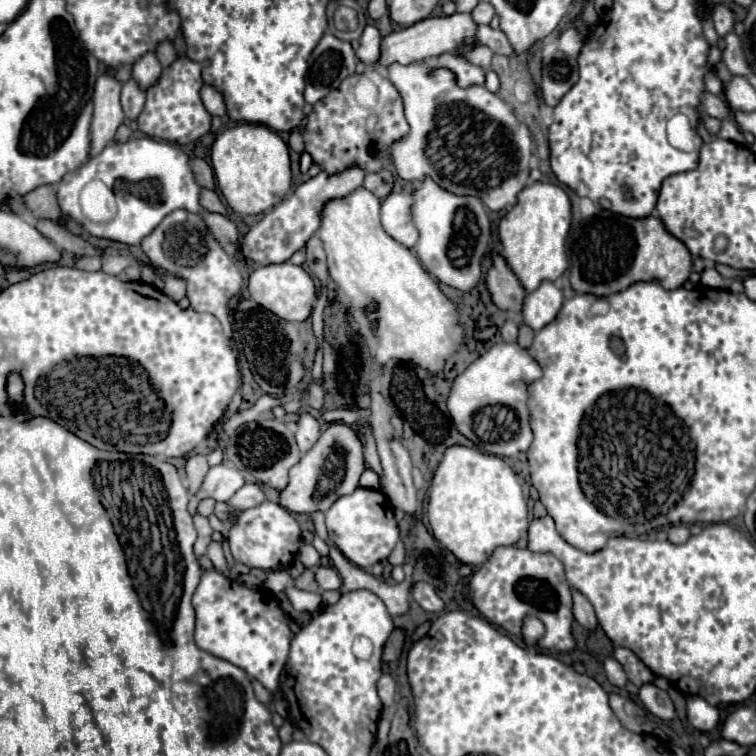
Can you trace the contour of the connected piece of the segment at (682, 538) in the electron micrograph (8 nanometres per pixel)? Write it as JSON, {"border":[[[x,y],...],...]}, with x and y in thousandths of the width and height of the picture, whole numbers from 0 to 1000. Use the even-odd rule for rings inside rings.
{"border":[[[889,696],[884,704],[884,714],[889,720],[905,720],[913,712],[913,704],[907,696]]]}

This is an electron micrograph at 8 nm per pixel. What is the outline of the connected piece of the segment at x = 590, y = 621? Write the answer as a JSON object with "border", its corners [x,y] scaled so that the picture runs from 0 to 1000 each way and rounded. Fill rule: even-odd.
{"border":[[[757,780],[757,791],[759,791],[759,817],[762,817],[762,823],[767,828],[772,828],[778,836],[788,836],[791,833],[791,817],[788,817],[783,799],[765,780]]]}

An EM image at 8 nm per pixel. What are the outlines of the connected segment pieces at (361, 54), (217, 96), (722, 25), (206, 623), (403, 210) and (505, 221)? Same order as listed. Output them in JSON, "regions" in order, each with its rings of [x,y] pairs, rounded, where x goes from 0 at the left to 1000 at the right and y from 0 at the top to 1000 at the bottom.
{"regions":[[[[484,34],[479,48],[476,48],[476,63],[471,66],[471,74],[487,85],[487,87],[495,87],[503,77],[503,42],[497,34]]],[[[272,111],[272,114],[265,119],[265,127],[267,127],[267,135],[270,135],[272,146],[275,146],[280,153],[296,153],[296,151],[299,151],[299,135],[296,135],[294,124],[291,124],[286,116],[280,116],[280,114]]],[[[947,8],[944,16],[942,16],[942,24],[944,24],[944,34],[947,34],[947,42],[950,48],[960,48],[971,40],[971,32],[974,32],[974,21],[966,11],[960,8]]],[[[278,754],[267,759],[267,770],[254,796],[259,807],[257,844],[262,857],[325,886],[328,894],[341,899],[349,910],[365,913],[386,847],[386,833],[365,788],[354,780],[325,778],[320,770],[302,767]]],[[[516,254],[513,262],[505,267],[505,299],[508,304],[534,323],[545,328],[553,317],[553,304],[548,302],[542,275],[548,272],[545,257],[537,254]]],[[[704,241],[701,246],[696,246],[685,257],[685,270],[661,292],[659,312],[669,333],[669,347],[698,386],[709,384],[717,370],[735,370],[749,360],[751,344],[746,323],[754,307],[754,294],[754,262],[741,246],[728,241]]]]}

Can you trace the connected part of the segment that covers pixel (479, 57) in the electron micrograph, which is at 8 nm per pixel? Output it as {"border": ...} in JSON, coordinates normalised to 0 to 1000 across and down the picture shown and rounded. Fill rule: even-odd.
{"border":[[[630,58],[630,61],[616,71],[616,77],[619,77],[624,85],[632,85],[632,87],[638,87],[638,90],[648,90],[651,74],[653,74],[653,69],[651,69],[646,61],[638,61],[638,58]]]}

